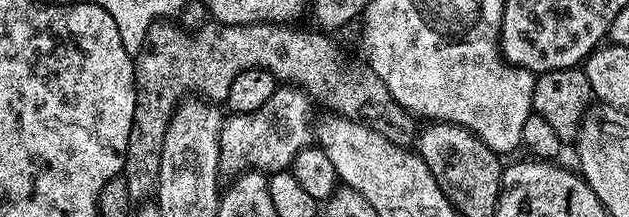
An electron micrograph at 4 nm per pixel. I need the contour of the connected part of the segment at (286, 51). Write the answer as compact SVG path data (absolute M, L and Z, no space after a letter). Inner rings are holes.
M162 20L160 22L154 22L153 27L147 32L147 40L143 44L141 51L135 55L135 61L133 63L133 71L135 72L135 116L133 117L133 123L131 124L131 136L127 140L127 152L125 153L125 169L123 171L123 177L127 184L127 192L133 200L139 200L139 198L147 198L143 200L149 200L154 197L157 181L159 180L159 164L161 163L161 157L163 156L163 142L165 140L165 133L169 128L169 122L172 121L174 114L176 114L179 103L186 96L196 96L198 99L204 100L209 104L221 104L224 103L227 92L231 88L231 83L235 81L235 76L239 76L239 72L247 72L247 68L263 68L267 72L271 72L277 77L278 83L281 84L294 84L295 86L305 90L312 99L327 104L333 109L334 115L343 118L352 118L354 120L360 120L369 126L372 130L378 130L383 136L387 136L387 140L391 140L395 144L400 146L412 147L415 139L419 133L418 123L415 121L414 115L409 114L399 105L397 101L387 92L387 84L383 84L383 80L379 80L379 76L375 76L375 72L369 69L368 65L361 64L361 66L352 66L351 63L345 63L344 58L341 56L341 50L332 42L330 35L325 32L316 32L312 34L309 30L292 30L292 25L278 24L275 22L252 22L246 26L220 26L217 24L209 24L213 26L205 26L198 34L184 34L177 26L172 26L174 23L169 20Z

